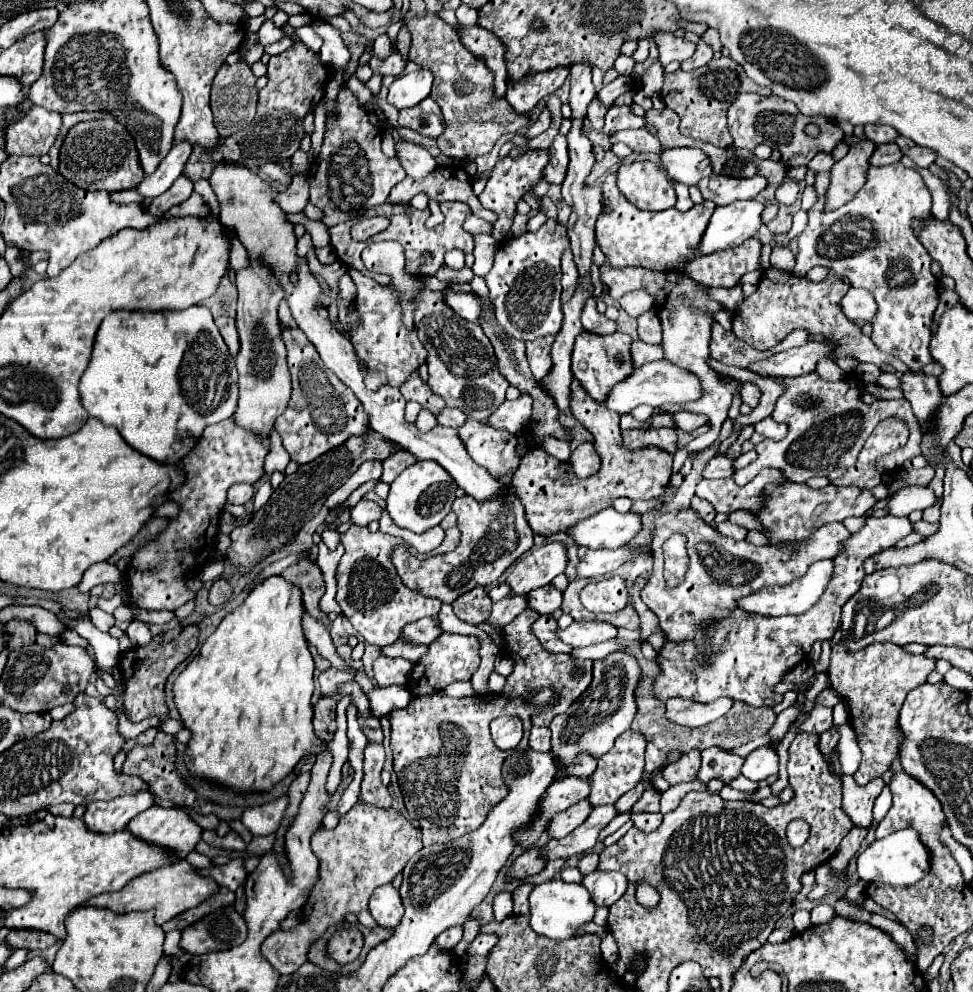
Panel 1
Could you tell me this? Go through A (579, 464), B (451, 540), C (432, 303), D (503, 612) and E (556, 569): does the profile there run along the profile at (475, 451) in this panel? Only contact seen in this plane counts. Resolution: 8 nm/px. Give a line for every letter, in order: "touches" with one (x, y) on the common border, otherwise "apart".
A: apart
B: apart
C: touches (474, 419)
D: apart
E: apart

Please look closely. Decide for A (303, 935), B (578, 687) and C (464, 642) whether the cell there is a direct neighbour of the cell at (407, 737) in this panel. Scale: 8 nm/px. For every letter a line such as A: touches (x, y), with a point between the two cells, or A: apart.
A: touches (421, 836)
B: touches (530, 696)
C: touches (427, 696)

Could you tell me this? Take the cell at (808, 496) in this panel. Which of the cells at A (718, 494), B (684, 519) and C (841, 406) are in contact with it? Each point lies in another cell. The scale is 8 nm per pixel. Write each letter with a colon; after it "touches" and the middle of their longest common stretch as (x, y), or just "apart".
A: touches (767, 495)
B: touches (806, 535)
C: touches (792, 481)

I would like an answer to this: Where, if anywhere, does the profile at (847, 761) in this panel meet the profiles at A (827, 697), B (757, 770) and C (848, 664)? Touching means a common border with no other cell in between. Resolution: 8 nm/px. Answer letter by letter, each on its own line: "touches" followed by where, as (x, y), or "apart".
A: apart
B: apart
C: touches (858, 746)

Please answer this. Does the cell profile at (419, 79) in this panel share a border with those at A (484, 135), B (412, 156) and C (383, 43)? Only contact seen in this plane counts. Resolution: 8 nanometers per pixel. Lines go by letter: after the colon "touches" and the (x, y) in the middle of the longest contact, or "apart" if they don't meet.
A: touches (432, 81)
B: apart
C: apart

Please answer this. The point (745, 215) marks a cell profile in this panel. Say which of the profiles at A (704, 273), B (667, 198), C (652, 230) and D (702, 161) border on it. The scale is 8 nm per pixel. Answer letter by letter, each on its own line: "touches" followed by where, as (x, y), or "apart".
A: touches (726, 248)
B: apart
C: touches (704, 230)
D: apart

